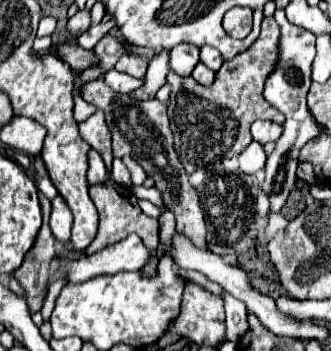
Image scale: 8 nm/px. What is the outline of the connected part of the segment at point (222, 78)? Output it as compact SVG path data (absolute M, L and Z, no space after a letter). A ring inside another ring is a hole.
M263 17L261 35L251 45L249 51L225 61L223 67L217 71L215 83L211 87L201 87L193 77L179 77L173 71L167 73L167 83L171 85L171 103L169 103L169 117L171 117L171 131L175 137L177 155L187 173L197 169L213 171L221 157L225 155L239 155L249 143L251 133L249 127L257 119L269 119L275 123L283 123L285 115L277 111L271 103L263 97L263 87L275 69L275 59L279 57L279 25L273 17ZM191 97L205 99L211 105L191 105Z

